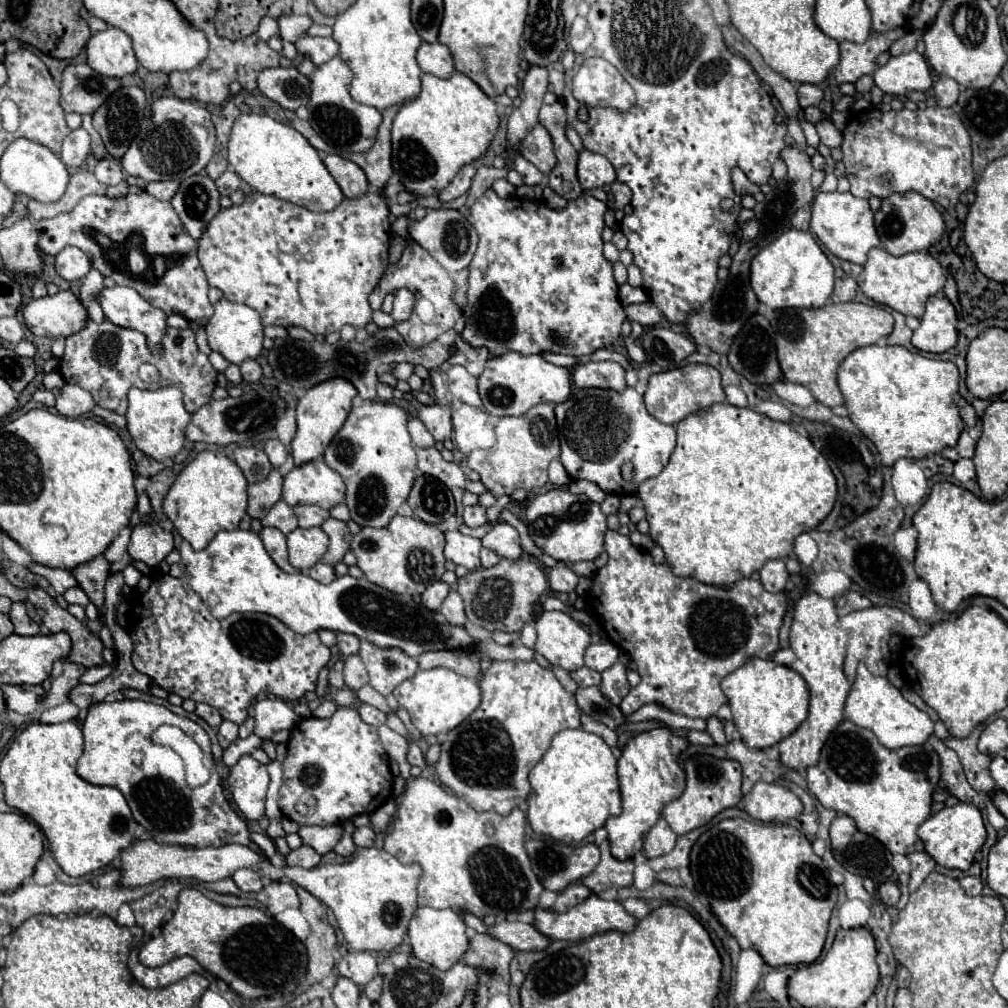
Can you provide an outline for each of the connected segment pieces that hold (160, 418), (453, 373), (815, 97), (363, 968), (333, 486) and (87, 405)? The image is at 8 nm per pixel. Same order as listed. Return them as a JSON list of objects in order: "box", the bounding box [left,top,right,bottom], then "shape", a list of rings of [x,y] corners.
[{"box":[127,387,191,461],"shape":[[[163,387],[153,391],[129,389],[129,409],[127,409],[127,429],[137,443],[137,447],[153,457],[155,461],[173,459],[183,443],[185,443],[185,427],[191,421],[191,413],[187,413],[183,405],[183,393],[177,387]]]},{"box":[447,365,483,409],"shape":[[[461,365],[451,367],[447,375],[449,375],[449,391],[453,399],[483,409],[483,403],[479,399],[479,389],[477,389],[477,377],[469,375],[467,369]]]},{"box":[797,83,823,109],"shape":[[[803,83],[797,91],[797,97],[799,97],[799,105],[805,109],[809,105],[819,105],[819,101],[823,99],[823,91],[817,85]]]},{"box":[337,951,377,985],"shape":[[[353,951],[341,959],[337,971],[357,985],[367,985],[377,975],[377,961],[371,953]]]},{"box":[283,459,345,509],"shape":[[[323,459],[295,467],[283,483],[283,501],[291,507],[317,505],[333,509],[345,503],[345,483]]]},{"box":[55,383,95,417],"shape":[[[69,383],[63,385],[61,395],[57,397],[57,405],[55,405],[55,409],[65,417],[79,417],[83,413],[93,411],[93,407],[95,407],[95,401],[91,393],[81,389],[79,385],[69,385]]]}]

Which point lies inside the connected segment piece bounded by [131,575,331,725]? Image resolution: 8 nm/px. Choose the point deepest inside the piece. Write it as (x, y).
(183, 648)

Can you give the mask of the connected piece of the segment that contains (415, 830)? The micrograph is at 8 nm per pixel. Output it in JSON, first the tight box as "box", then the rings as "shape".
{"box":[379,725,543,919],"shape":[[[387,725],[379,727],[381,743],[391,759],[399,763],[401,775],[405,777],[407,785],[397,809],[397,817],[385,837],[385,849],[399,859],[403,865],[417,863],[423,869],[423,877],[419,881],[419,905],[427,905],[433,909],[453,909],[461,913],[463,909],[469,909],[475,917],[483,919],[485,915],[509,915],[509,913],[521,913],[535,909],[539,903],[539,895],[543,893],[543,885],[535,879],[535,873],[531,871],[531,863],[525,851],[525,813],[521,809],[513,809],[509,815],[497,815],[497,813],[479,813],[473,807],[469,807],[463,799],[449,793],[441,785],[429,781],[429,779],[413,779],[409,775],[409,741],[395,731],[391,731]]]}

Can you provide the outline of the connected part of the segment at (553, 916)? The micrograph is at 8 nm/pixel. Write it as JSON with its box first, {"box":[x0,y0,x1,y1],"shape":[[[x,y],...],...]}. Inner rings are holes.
{"box":[535,895,637,941],"shape":[[[589,895],[583,903],[571,907],[565,913],[553,913],[547,909],[535,909],[535,921],[537,921],[537,929],[547,935],[549,939],[567,939],[567,941],[581,941],[587,937],[593,937],[597,933],[605,933],[605,931],[623,931],[623,933],[631,933],[635,929],[637,919],[625,911],[623,903],[619,901],[605,901],[597,895]]]}

